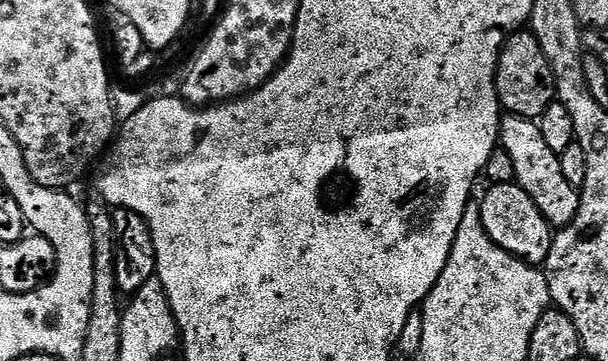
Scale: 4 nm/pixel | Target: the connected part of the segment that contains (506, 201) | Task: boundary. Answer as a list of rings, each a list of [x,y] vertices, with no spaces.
[[[516,183],[490,185],[487,190],[480,198],[484,231],[488,231],[490,238],[513,257],[520,258],[531,267],[545,266],[548,251],[554,242],[554,233],[540,207],[536,207],[536,203],[532,203],[532,199]]]

